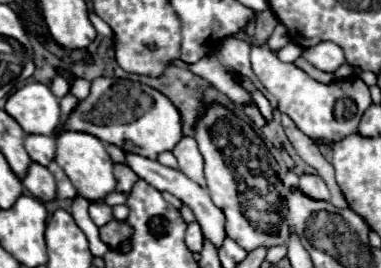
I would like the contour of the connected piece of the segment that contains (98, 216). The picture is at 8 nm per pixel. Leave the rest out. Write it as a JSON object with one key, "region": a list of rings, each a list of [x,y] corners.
{"region":[[[91,203],[89,205],[89,215],[91,215],[91,219],[93,219],[93,223],[97,227],[103,227],[105,223],[109,223],[113,219],[113,213],[111,211],[113,209],[107,203]]]}

